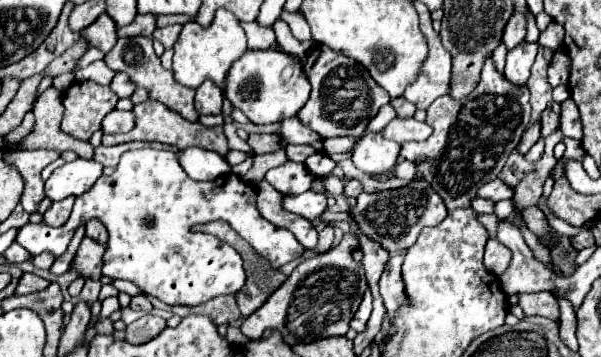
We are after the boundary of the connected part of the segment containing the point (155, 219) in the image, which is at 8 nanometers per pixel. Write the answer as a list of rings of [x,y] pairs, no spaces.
[[[152,148],[130,150],[122,154],[112,176],[100,176],[88,192],[76,198],[66,224],[58,228],[46,224],[24,224],[16,242],[32,256],[42,252],[60,256],[66,252],[76,228],[98,218],[108,230],[102,266],[104,276],[112,280],[130,280],[144,294],[166,304],[198,306],[220,294],[236,294],[244,286],[246,274],[240,254],[212,234],[192,232],[196,224],[212,220],[228,222],[262,258],[270,262],[272,268],[280,268],[304,254],[306,248],[290,230],[278,228],[262,218],[256,208],[256,196],[256,184],[244,182],[232,172],[212,182],[196,182],[184,172],[184,168],[180,168],[176,152]]]

